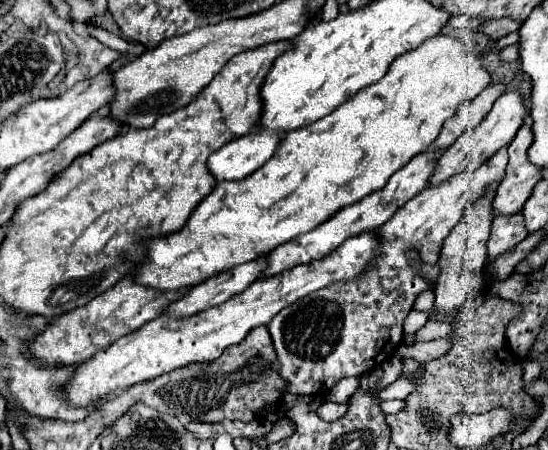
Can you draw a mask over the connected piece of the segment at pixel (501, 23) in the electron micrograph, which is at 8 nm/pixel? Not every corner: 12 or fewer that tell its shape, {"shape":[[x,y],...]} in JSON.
{"shape":[[488,20],[478,32],[498,40],[520,28],[516,20]]}

